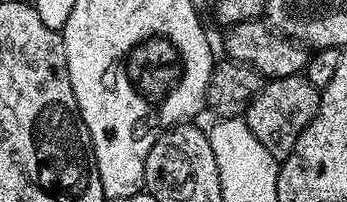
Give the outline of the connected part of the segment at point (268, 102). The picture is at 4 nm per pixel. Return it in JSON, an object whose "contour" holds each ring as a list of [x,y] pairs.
{"contour":[[[299,73],[265,81],[258,96],[254,96],[254,100],[248,105],[246,121],[250,132],[258,136],[262,148],[266,148],[270,156],[283,160],[292,155],[298,136],[310,124],[319,107],[320,90],[310,84],[308,77]]]}

